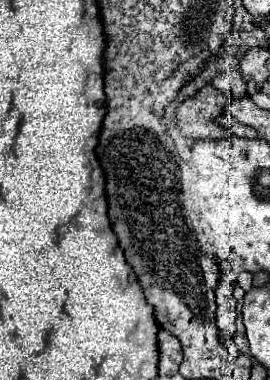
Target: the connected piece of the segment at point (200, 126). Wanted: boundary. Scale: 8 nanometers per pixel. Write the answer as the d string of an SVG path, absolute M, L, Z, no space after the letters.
M211 85L203 87L181 103L175 111L175 121L179 131L187 139L217 139L225 135L225 129L219 127L213 119L223 113L223 107L229 103L229 97L215 91Z

